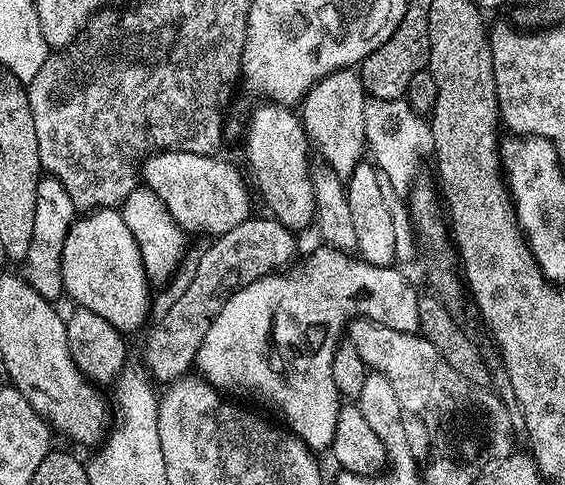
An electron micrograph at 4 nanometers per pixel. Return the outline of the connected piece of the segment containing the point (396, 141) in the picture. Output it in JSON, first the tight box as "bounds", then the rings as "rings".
{"bounds":[364,99,427,191],"rings":[[[373,99],[367,100],[364,105],[364,127],[367,152],[371,160],[385,177],[387,184],[398,191],[407,191],[411,188],[418,167],[420,165],[420,143],[425,140],[427,126],[425,120],[409,108],[406,101],[401,99]]]}

